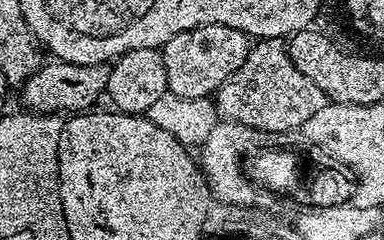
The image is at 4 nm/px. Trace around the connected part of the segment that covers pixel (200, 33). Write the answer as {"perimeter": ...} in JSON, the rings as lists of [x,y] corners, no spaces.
{"perimeter":[[[222,24],[199,26],[174,36],[162,47],[168,92],[182,98],[215,95],[216,89],[234,72],[238,72],[238,68],[242,68],[242,60],[246,60],[249,49],[250,39],[247,34]]]}

